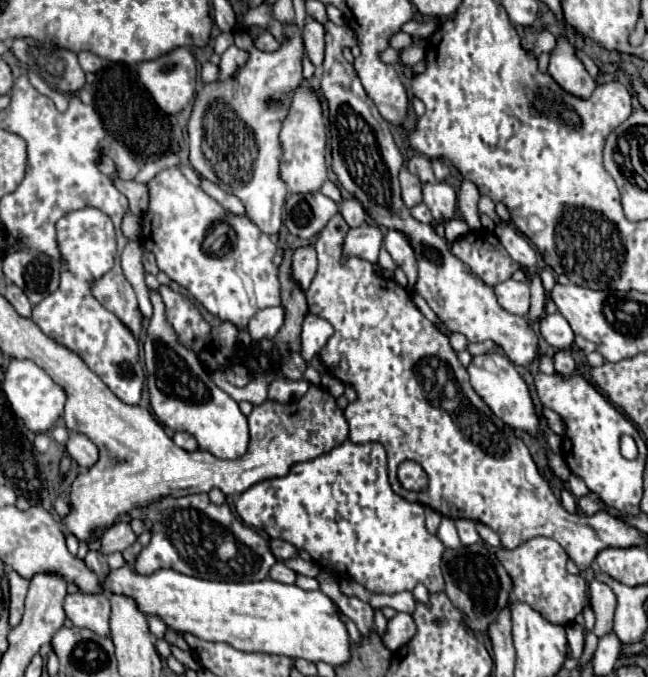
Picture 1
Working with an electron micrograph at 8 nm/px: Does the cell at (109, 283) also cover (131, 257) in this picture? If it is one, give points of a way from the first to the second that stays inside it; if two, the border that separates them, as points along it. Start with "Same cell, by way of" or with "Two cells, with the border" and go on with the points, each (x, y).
Two cells, with the border (119, 259), (123, 273), (136, 293), (138, 306), (145, 322)

